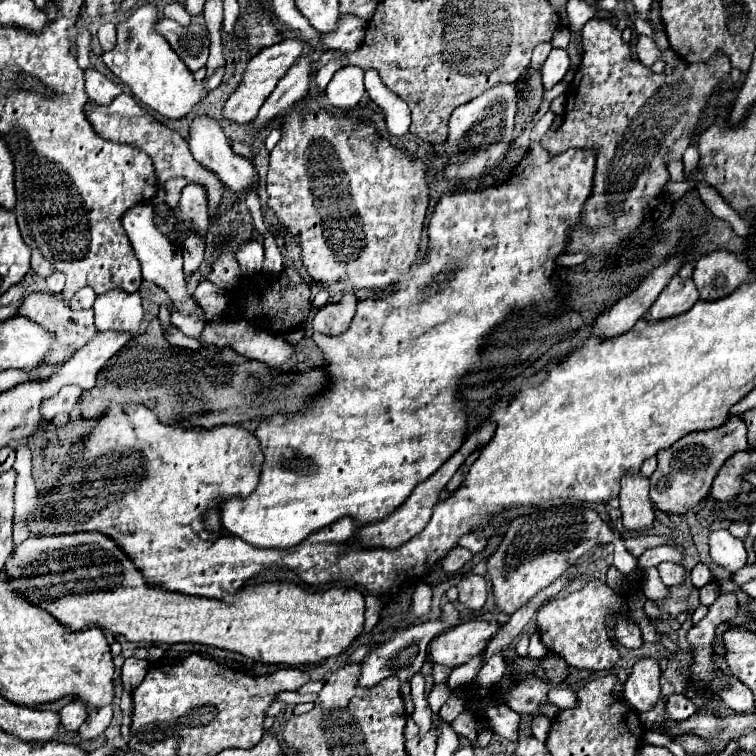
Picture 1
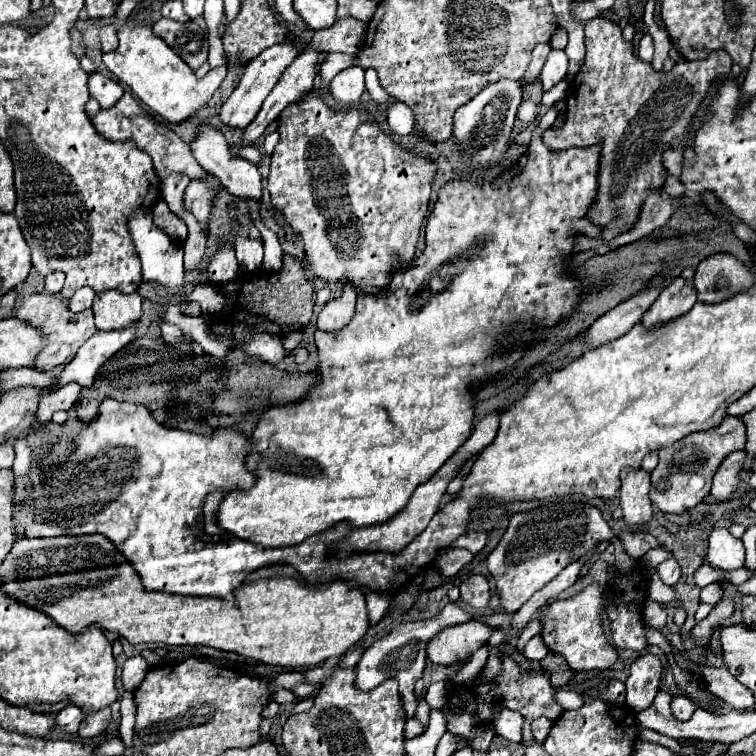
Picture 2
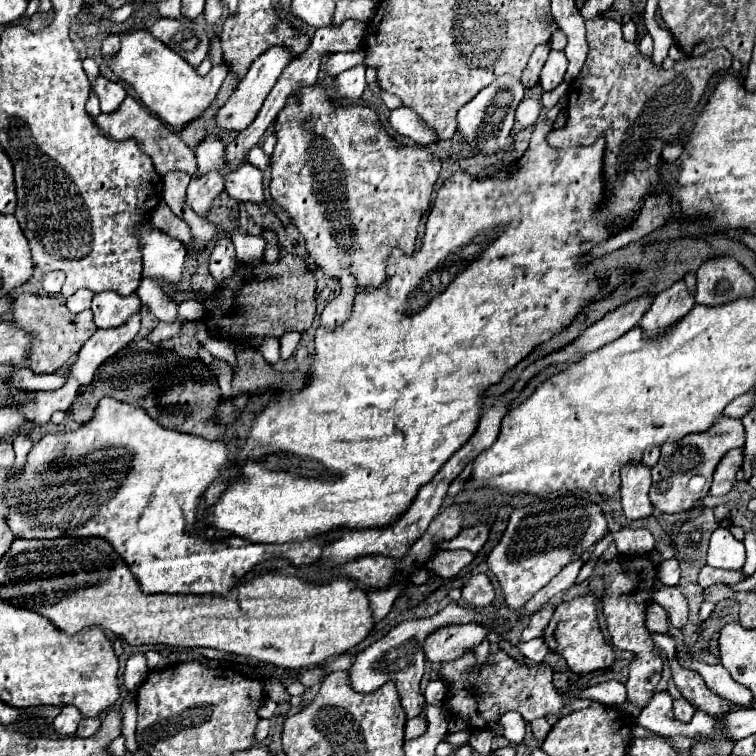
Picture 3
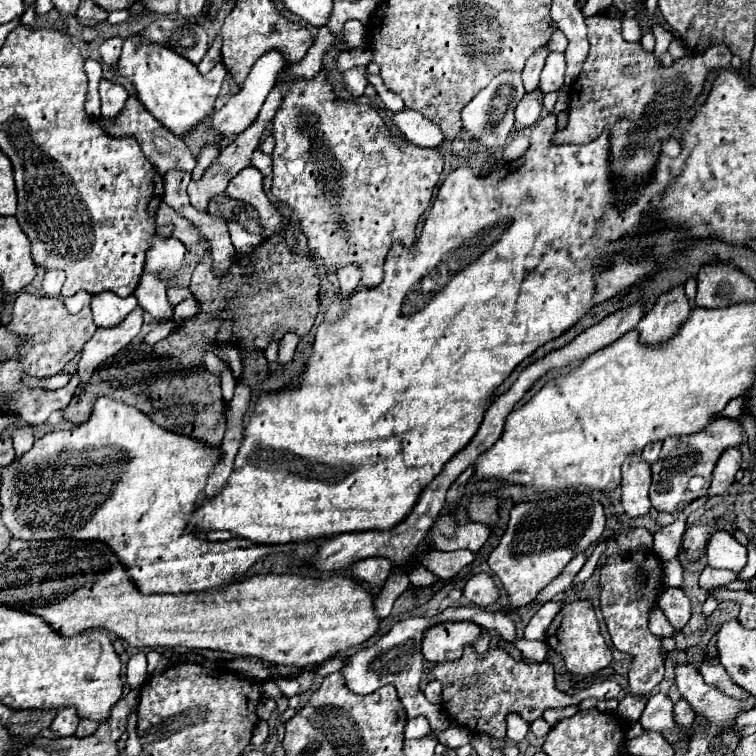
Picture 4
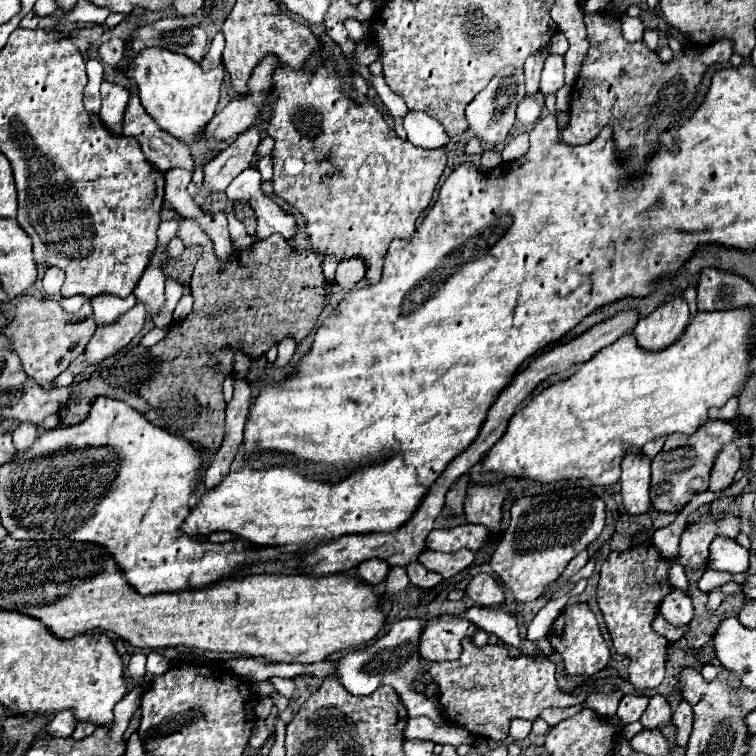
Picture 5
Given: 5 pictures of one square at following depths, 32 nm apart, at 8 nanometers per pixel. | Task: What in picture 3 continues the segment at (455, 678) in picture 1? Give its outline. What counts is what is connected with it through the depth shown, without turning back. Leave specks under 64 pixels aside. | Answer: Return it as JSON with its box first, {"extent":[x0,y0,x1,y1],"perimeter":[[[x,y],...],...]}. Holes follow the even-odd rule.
{"extent":[472,638,490,672],"perimeter":[[[488,638],[482,641],[476,648],[475,648],[475,656],[476,656],[476,666],[472,668],[472,672],[477,670],[477,666],[482,665],[486,658],[488,657],[490,651],[490,643]]]}

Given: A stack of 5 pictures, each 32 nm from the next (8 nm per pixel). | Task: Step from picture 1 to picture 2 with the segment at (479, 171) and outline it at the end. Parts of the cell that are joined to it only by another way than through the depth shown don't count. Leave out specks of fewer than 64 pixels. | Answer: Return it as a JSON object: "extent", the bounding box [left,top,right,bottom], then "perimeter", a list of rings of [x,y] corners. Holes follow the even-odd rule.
{"extent":[452,78,522,168],"perimeter":[[[502,78],[502,80],[494,82],[492,86],[484,88],[468,104],[464,104],[456,110],[454,134],[452,134],[452,138],[456,142],[454,150],[468,152],[468,158],[474,160],[474,164],[470,164],[470,168],[492,166],[498,162],[500,154],[506,152],[520,100],[522,100],[522,84],[516,80],[510,80],[510,78]]]}

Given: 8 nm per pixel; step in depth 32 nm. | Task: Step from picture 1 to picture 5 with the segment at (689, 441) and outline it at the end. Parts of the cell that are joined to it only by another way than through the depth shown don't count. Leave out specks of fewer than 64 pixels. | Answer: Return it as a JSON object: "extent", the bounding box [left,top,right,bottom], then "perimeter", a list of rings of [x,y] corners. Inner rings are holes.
{"extent":[650,420,740,512],"perimeter":[[[708,420],[704,428],[698,428],[692,436],[668,436],[664,448],[656,454],[656,460],[652,460],[652,484],[650,484],[650,500],[652,508],[658,512],[678,512],[682,510],[690,500],[690,482],[694,478],[702,480],[700,492],[708,490],[708,478],[714,464],[716,454],[724,444],[736,442],[740,438],[740,432],[734,424],[724,420]]]}

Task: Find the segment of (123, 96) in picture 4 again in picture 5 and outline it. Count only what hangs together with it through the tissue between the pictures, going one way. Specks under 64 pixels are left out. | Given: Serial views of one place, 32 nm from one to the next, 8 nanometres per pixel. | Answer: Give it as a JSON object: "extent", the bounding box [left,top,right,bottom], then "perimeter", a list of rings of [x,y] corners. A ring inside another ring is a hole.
{"extent":[100,82,130,134],"perimeter":[[[102,82],[100,118],[116,134],[122,134],[122,118],[124,118],[124,108],[128,106],[128,98],[130,98],[130,92],[126,88],[118,84]]]}

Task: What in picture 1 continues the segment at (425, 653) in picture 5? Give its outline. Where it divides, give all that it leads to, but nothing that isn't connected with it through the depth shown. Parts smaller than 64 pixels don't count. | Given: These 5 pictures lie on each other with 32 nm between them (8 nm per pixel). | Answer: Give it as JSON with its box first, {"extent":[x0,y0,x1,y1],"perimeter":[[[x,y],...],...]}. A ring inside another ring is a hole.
{"extent":[430,620,500,668],"perimeter":[[[468,620],[452,626],[430,642],[430,660],[434,664],[456,668],[482,652],[498,630],[500,624],[482,620]]]}

